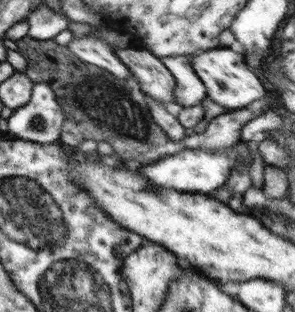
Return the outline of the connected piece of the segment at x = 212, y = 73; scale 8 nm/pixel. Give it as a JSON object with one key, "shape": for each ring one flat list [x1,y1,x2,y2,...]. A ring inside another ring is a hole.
{"shape":[[215,48,215,50,207,50,199,56,195,56,191,60,195,74,201,78,201,82,207,88,207,96,213,102,217,102,221,106,225,106,228,111,233,108,248,107,249,105,261,102,267,94,269,85,265,82,262,75,253,74,247,64,243,62,244,55,233,51,230,48]]}

